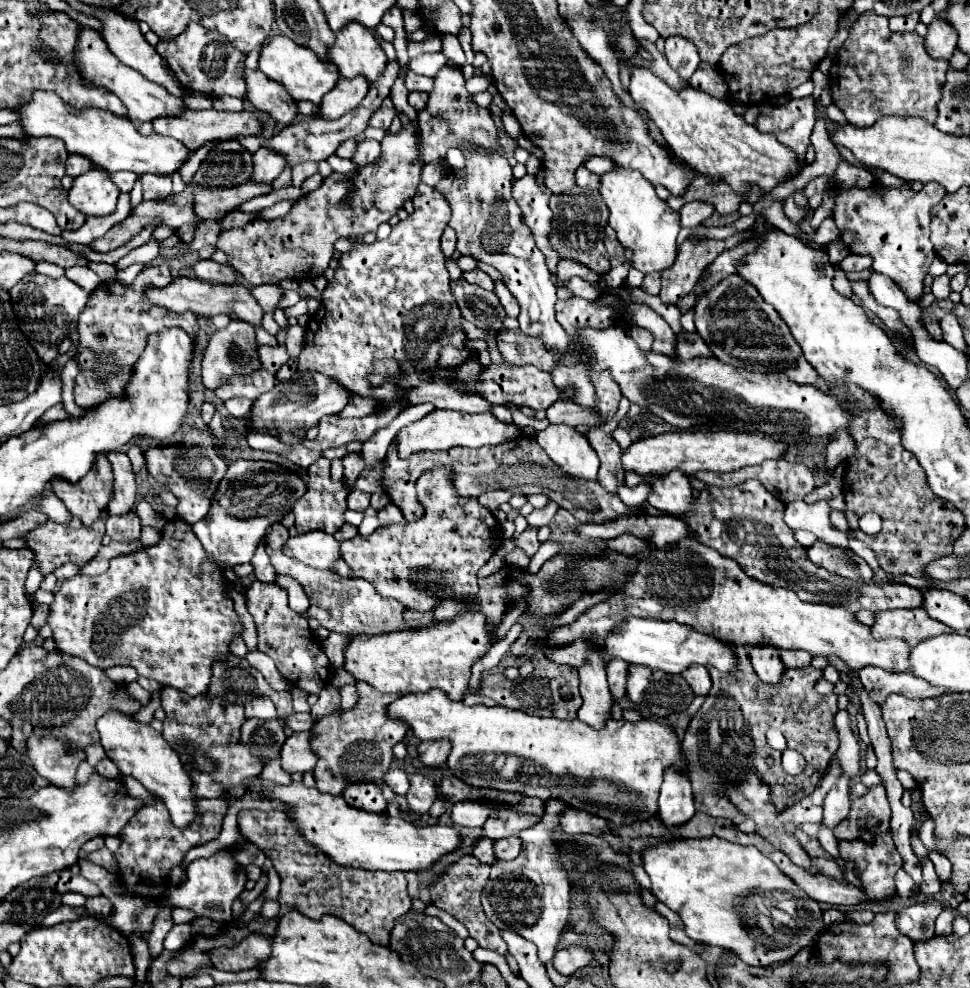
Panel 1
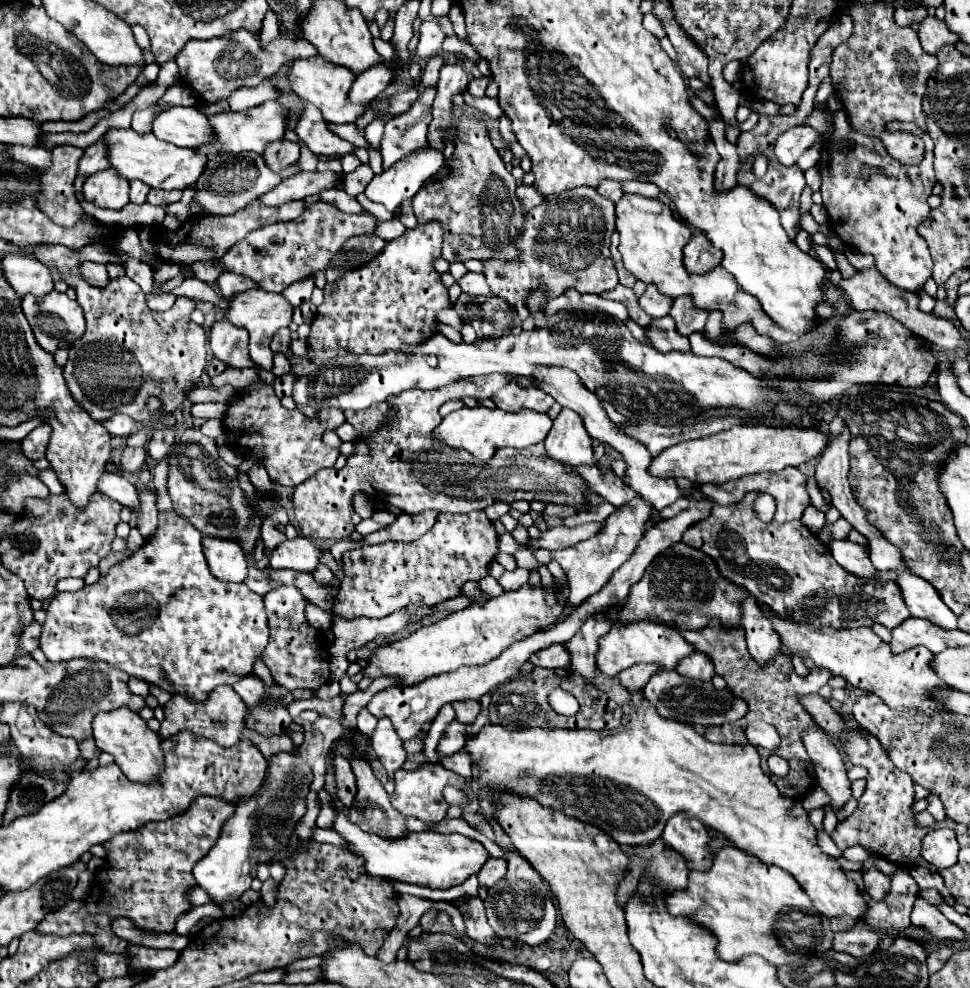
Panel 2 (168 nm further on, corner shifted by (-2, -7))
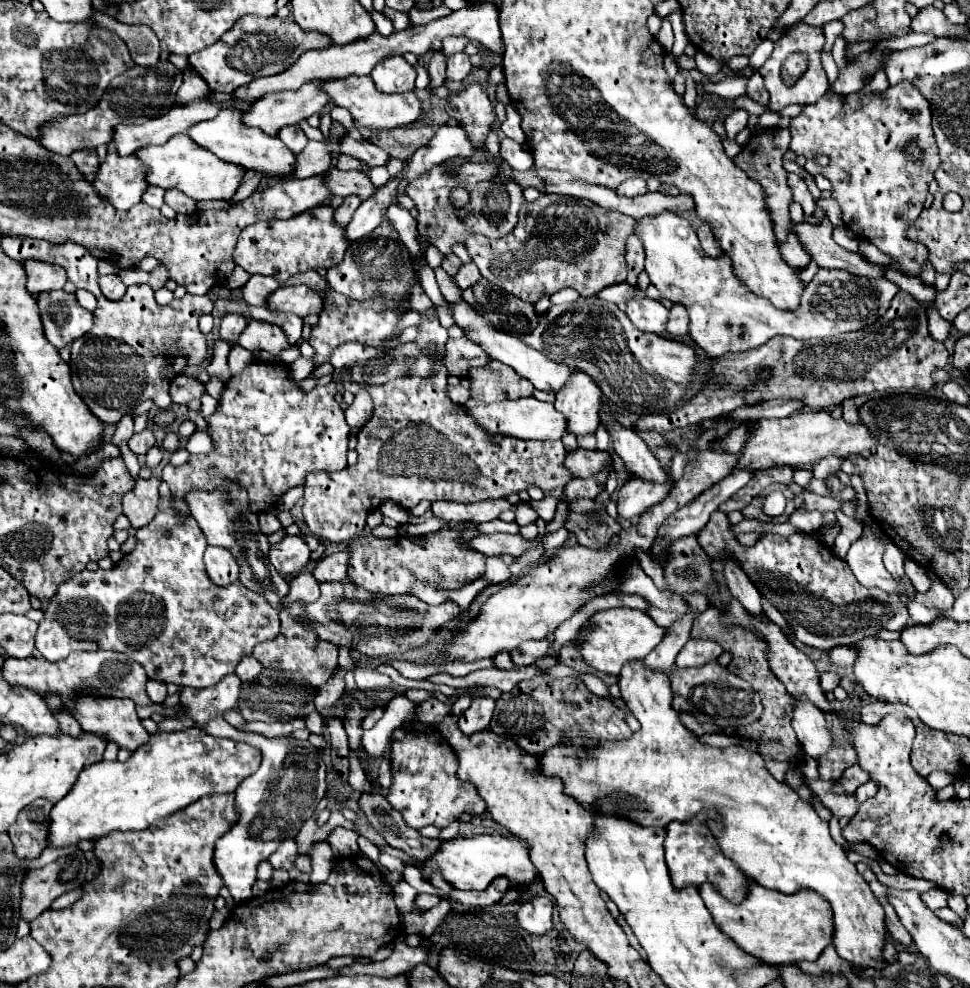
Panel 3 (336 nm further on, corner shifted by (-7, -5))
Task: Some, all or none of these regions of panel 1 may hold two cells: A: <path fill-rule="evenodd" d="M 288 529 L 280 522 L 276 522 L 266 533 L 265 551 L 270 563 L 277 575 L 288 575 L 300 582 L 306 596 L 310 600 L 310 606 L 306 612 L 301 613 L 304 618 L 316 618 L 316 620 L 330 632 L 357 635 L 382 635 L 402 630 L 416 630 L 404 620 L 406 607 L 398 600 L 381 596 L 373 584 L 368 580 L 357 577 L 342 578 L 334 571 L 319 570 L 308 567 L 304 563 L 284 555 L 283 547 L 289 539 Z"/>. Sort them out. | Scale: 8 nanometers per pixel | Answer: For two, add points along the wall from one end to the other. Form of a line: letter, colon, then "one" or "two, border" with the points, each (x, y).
A: one

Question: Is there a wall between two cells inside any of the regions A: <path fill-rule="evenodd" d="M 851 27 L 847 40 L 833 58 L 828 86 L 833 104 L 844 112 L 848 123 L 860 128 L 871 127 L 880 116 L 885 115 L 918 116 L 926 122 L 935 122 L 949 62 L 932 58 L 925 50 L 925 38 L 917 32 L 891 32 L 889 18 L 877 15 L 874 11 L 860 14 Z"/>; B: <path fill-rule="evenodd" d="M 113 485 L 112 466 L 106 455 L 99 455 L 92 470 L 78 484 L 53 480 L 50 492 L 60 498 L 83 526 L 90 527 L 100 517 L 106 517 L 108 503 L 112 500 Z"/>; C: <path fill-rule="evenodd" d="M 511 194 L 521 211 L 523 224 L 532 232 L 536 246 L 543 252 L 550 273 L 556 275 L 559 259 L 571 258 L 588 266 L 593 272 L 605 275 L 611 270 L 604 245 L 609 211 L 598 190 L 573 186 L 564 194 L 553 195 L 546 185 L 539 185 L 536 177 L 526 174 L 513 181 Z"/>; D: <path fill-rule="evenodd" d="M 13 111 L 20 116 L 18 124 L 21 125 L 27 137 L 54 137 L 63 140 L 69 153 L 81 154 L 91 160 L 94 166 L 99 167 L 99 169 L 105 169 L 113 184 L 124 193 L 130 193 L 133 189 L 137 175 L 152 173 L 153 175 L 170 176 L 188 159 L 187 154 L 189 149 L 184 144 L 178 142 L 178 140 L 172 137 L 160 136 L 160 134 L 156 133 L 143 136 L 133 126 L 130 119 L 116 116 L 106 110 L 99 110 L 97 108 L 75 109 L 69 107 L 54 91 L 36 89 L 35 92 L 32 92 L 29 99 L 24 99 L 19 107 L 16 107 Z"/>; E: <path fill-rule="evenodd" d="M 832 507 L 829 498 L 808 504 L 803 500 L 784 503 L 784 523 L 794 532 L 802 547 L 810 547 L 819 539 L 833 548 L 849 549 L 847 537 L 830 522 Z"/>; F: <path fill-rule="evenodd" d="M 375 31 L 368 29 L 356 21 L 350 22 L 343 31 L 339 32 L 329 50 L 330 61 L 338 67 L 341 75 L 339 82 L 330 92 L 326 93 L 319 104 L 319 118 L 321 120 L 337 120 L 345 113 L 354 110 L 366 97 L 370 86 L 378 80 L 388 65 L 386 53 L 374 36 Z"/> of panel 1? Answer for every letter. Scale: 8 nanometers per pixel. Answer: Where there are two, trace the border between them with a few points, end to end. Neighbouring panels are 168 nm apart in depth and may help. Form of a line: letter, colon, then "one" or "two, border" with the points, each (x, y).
A: one
B: one
C: two, border (552, 194), (548, 201), (552, 213), (553, 226), (550, 242), (559, 258)
D: two, border (107, 171), (128, 170), (137, 174)
E: two, border (793, 531), (796, 528), (805, 529), (811, 531), (818, 538)
F: two, border (341, 77), (350, 78), (359, 75), (363, 76), (371, 84)

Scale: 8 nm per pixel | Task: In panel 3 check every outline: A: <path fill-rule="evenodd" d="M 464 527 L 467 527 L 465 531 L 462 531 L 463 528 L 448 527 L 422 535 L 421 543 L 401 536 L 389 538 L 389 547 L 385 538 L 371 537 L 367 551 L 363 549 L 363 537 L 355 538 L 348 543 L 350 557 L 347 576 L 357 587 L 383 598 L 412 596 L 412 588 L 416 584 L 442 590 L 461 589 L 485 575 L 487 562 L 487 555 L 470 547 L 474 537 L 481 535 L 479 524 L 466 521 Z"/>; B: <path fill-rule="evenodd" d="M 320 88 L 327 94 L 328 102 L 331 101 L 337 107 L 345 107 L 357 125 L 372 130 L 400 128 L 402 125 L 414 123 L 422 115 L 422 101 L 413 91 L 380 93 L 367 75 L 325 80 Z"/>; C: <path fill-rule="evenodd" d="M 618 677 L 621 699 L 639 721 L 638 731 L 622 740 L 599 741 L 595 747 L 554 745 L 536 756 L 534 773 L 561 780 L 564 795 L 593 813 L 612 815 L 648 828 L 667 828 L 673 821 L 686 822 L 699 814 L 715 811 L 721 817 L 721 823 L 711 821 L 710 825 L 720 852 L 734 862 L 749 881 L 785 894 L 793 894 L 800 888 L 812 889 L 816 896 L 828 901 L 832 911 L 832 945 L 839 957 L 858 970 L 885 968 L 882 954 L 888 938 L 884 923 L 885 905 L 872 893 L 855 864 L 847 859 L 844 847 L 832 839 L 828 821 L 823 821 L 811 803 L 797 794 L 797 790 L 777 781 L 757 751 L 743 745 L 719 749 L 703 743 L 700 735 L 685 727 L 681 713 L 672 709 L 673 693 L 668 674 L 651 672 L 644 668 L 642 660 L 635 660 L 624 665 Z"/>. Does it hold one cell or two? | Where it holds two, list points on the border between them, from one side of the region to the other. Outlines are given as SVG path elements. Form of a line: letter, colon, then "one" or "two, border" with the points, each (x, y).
A: one
B: one
C: one

